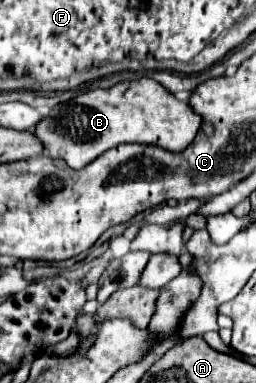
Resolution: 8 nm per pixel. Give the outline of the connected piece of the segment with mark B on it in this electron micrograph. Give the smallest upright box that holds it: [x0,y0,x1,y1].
[32,78,200,170]

